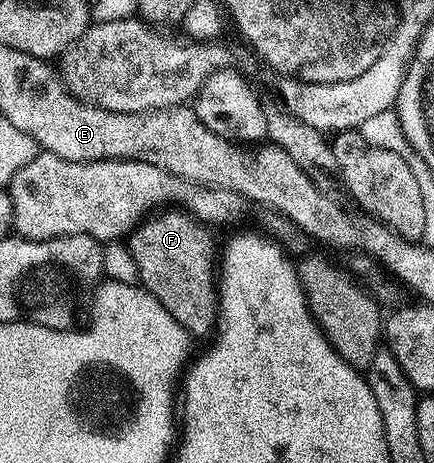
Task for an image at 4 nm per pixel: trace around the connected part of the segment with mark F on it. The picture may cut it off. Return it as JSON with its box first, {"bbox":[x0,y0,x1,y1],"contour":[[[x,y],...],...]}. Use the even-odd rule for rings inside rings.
{"bbox":[127,208,218,339],"contour":[[[172,208],[141,222],[127,239],[139,285],[149,290],[193,339],[211,335],[218,322],[218,294],[214,289],[218,246],[216,250],[208,230],[193,215]]]}

